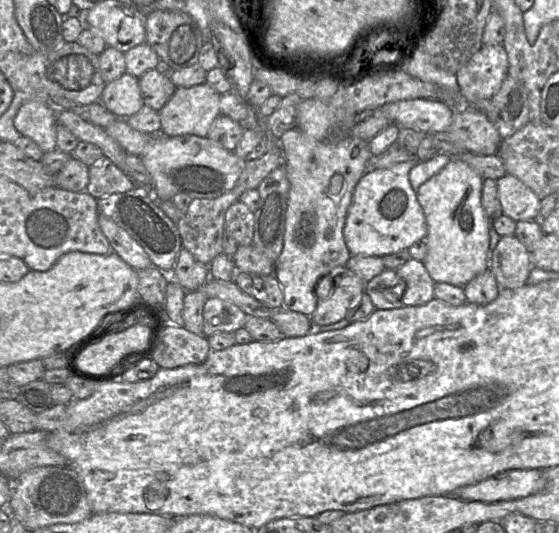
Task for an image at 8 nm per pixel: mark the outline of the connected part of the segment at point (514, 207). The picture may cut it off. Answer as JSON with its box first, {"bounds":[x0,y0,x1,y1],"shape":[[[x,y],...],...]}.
{"bounds":[497,175,541,221],"shape":[[[513,175],[497,179],[497,190],[503,214],[514,221],[538,220],[541,200]]]}

